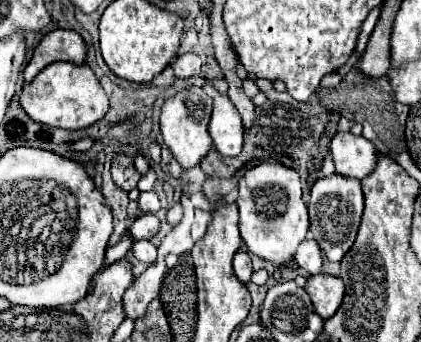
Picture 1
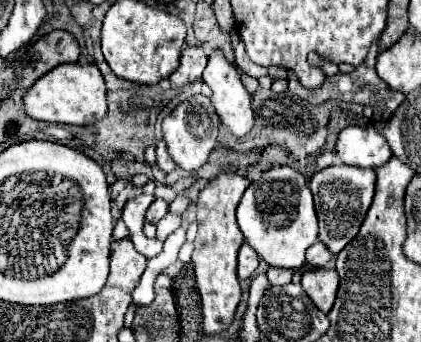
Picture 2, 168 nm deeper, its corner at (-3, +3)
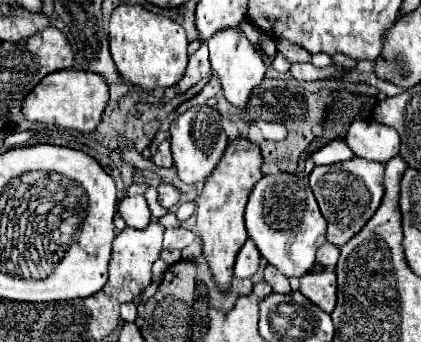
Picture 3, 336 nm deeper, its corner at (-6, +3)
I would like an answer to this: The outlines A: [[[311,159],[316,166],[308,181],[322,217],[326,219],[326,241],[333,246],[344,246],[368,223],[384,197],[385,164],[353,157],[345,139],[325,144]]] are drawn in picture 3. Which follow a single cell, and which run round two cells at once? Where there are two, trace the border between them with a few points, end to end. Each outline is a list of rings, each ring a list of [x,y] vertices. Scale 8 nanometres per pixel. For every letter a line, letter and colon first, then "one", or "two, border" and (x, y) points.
A: two, border (353, 157), (335, 163), (316, 166)

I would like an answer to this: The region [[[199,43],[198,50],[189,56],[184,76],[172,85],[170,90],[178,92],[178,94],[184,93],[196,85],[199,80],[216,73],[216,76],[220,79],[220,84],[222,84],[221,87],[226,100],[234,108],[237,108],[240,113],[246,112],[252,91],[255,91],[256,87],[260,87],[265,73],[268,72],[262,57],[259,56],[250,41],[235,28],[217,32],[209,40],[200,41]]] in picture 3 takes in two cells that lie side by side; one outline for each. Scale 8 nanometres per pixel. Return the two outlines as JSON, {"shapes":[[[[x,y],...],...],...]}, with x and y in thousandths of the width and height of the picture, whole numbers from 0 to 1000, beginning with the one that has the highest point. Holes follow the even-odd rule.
{"shapes":[[[[558,82],[515,94],[492,117],[492,135],[504,216],[513,213],[523,231],[537,292],[570,330],[584,327],[599,266],[606,266],[608,254],[618,254],[629,213],[637,211],[622,167],[615,164],[594,120]]],[[[475,120],[473,126],[470,146],[449,164],[437,222],[418,246],[409,249],[404,263],[423,269],[423,275],[437,272],[466,249],[473,234],[504,219],[492,120]]]]}

